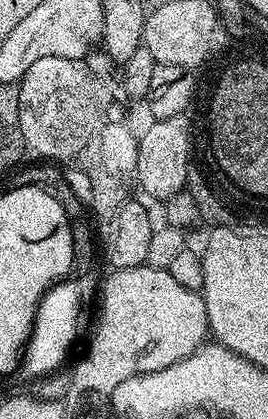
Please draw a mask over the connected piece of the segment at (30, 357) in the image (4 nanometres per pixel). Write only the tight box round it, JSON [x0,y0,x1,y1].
[18,273,97,380]

